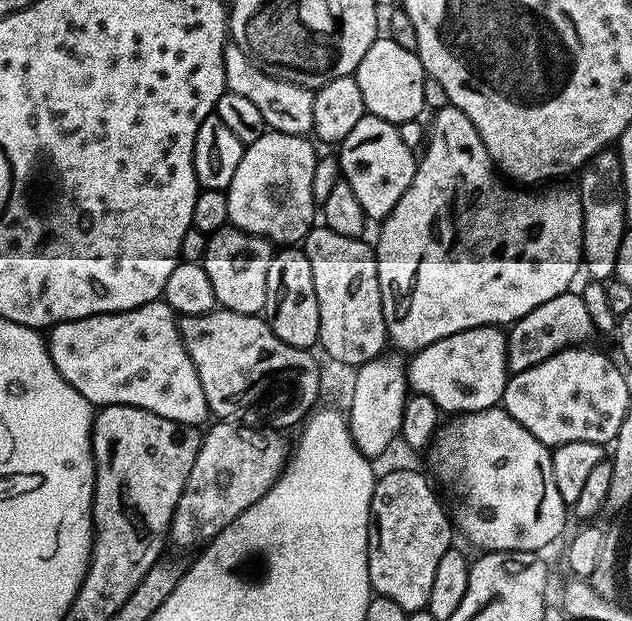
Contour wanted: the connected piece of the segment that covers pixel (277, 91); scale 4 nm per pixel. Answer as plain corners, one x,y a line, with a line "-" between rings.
230,44
226,48
226,88
229,93
244,96
251,104
260,108
270,130
279,130
281,134
309,135
313,131
312,104
314,90
283,78
273,78
265,74
239,46

